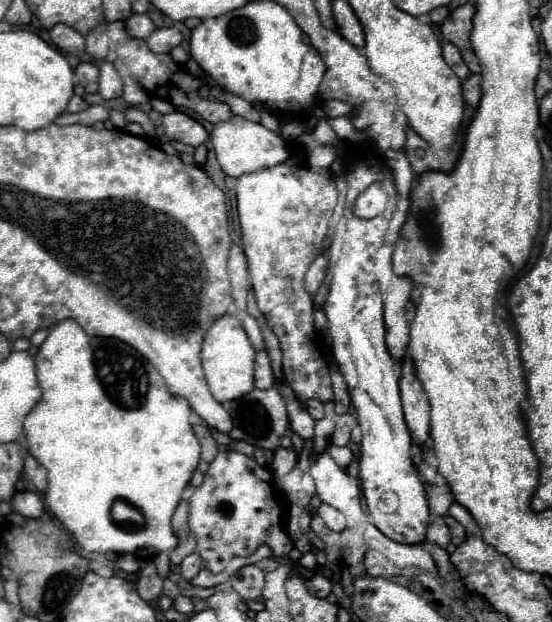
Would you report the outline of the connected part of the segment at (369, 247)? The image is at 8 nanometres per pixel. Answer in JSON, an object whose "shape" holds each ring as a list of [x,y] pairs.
{"shape":[[[378,159],[374,165],[354,165],[348,169],[346,183],[346,247],[342,263],[360,271],[360,275],[334,277],[330,285],[330,293],[324,303],[324,313],[328,317],[328,329],[332,337],[332,355],[334,361],[348,383],[348,393],[352,405],[358,413],[358,423],[362,427],[360,441],[360,479],[364,497],[370,509],[370,517],[374,525],[390,539],[398,543],[422,543],[428,527],[428,501],[424,493],[424,485],[418,479],[414,469],[410,447],[412,439],[404,421],[402,401],[400,401],[400,373],[390,357],[384,343],[384,311],[382,311],[382,295],[378,289],[378,281],[374,273],[372,255],[384,245],[388,223],[392,219],[390,213],[384,213],[378,219],[362,221],[350,213],[354,199],[360,191],[364,191],[372,181],[386,181],[394,185],[394,179],[388,175],[388,167]]]}

